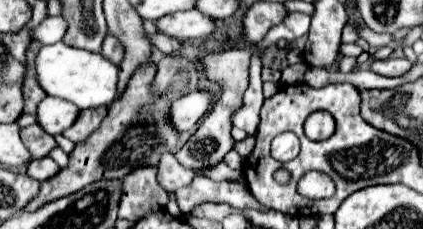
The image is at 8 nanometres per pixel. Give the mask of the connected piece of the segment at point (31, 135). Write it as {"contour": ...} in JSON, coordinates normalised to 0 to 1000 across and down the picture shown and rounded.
{"contour":[[[95,546],[57,555],[47,598],[52,598],[52,616],[57,616],[57,633],[61,633],[61,651],[71,659],[76,686],[109,686],[132,642],[128,598],[109,590]]]}

